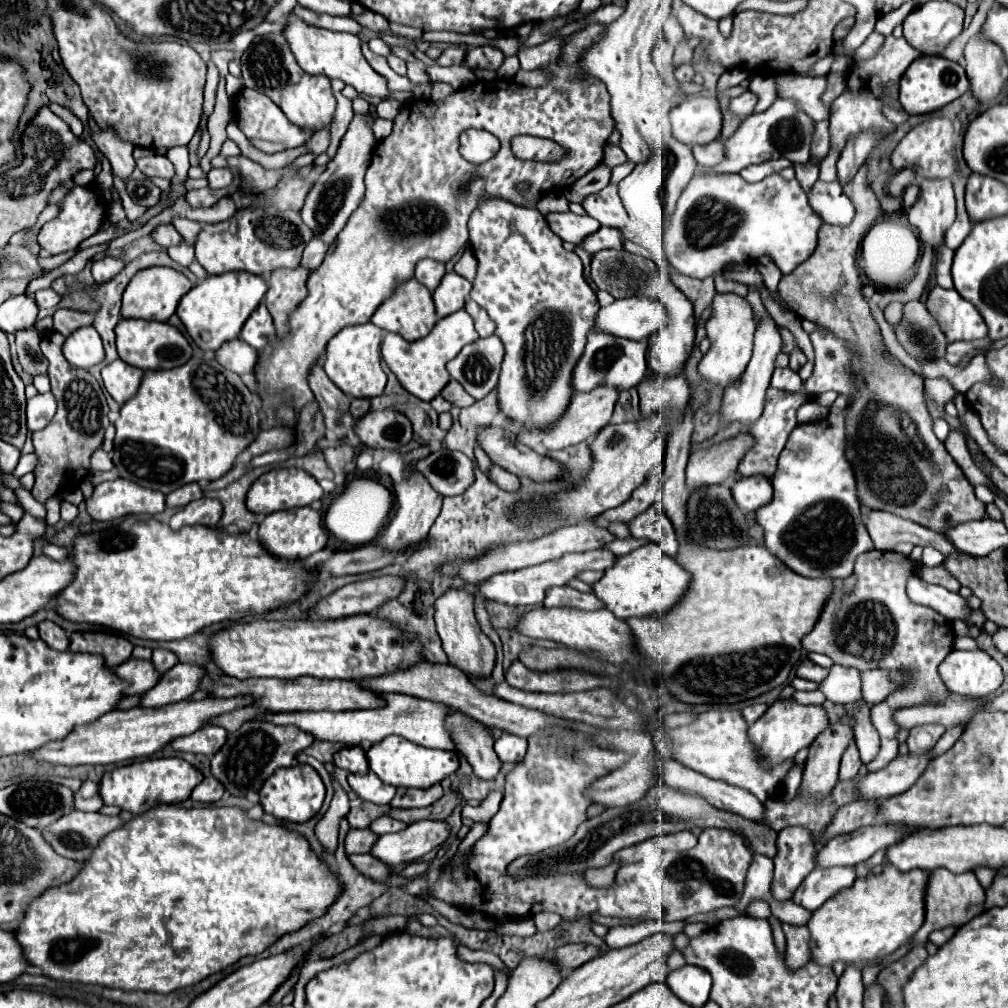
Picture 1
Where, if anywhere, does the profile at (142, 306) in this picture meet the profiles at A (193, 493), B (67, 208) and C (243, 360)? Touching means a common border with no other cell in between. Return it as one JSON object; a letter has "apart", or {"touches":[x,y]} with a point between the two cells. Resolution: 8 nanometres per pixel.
{"A":"apart","B":"apart","C":"apart"}

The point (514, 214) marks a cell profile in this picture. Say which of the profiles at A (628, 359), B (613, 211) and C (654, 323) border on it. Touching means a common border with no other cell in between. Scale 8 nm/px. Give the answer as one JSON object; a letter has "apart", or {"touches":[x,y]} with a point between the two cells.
{"A":{"touches":[576,362]},"B":"apart","C":{"touches":[594,318]}}

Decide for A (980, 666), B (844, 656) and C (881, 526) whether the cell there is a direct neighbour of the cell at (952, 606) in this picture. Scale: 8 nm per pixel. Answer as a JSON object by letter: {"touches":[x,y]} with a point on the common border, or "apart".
{"A":"apart","B":{"touches":[923,604]},"C":"apart"}

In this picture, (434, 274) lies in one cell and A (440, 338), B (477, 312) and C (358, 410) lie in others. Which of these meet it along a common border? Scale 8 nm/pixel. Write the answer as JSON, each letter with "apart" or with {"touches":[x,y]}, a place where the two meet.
{"A":"apart","B":"apart","C":"apart"}

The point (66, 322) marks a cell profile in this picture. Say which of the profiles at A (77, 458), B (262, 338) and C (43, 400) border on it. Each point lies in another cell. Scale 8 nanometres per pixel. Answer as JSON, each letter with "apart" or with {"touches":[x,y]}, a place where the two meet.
{"A":{"touches":[59,332]},"B":"apart","C":"apart"}

